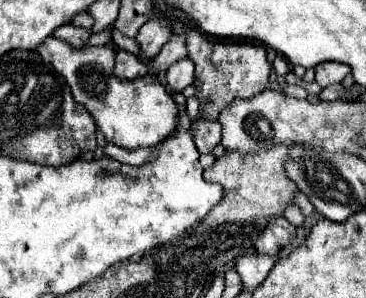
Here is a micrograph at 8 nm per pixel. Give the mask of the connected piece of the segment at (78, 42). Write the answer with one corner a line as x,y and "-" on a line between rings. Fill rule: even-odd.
65,23
65,25
59,27
57,33
53,33
53,37
57,37
57,39
69,43
69,45
75,47
75,49
79,49
79,47
83,47
83,45
89,41
91,31
89,31
89,29
83,29
83,27
75,27
75,25
71,25
71,23

